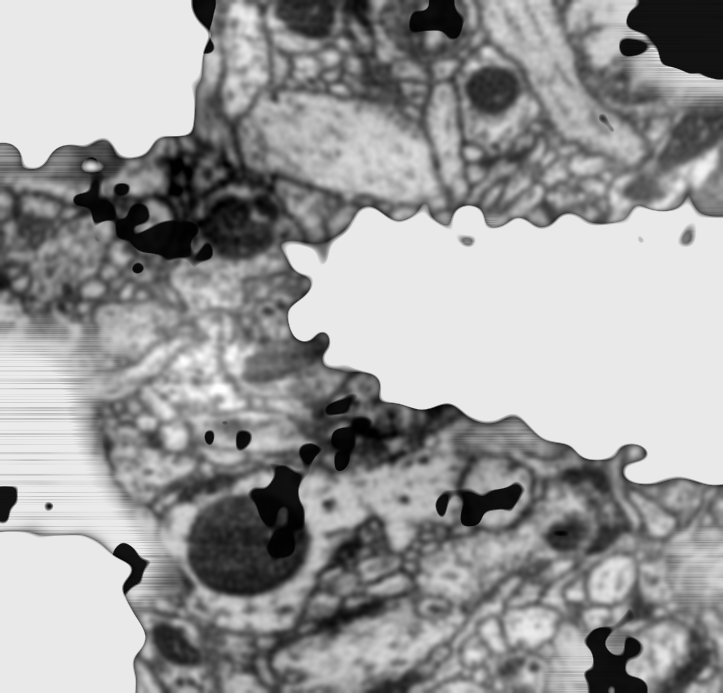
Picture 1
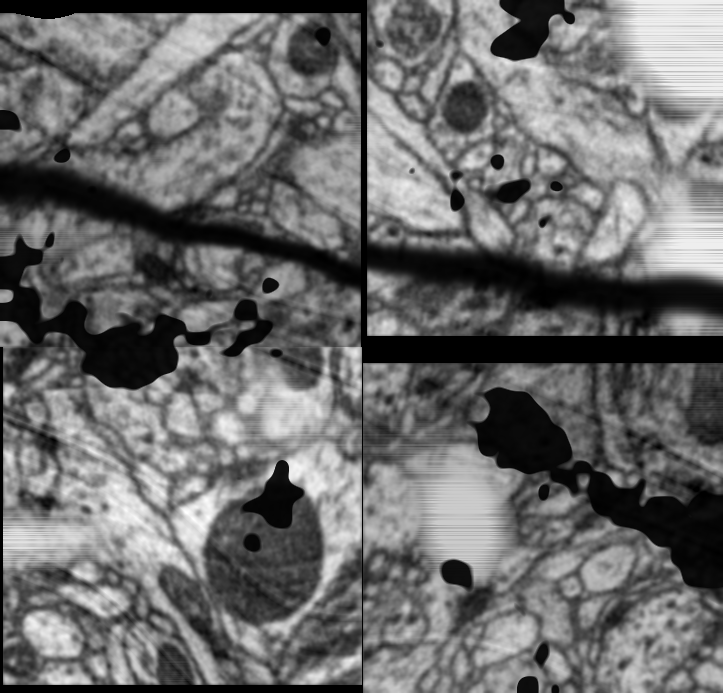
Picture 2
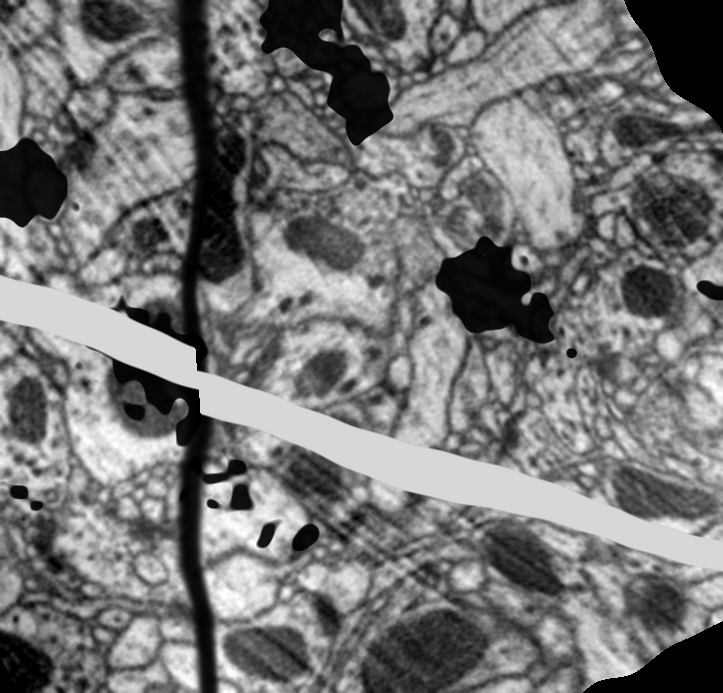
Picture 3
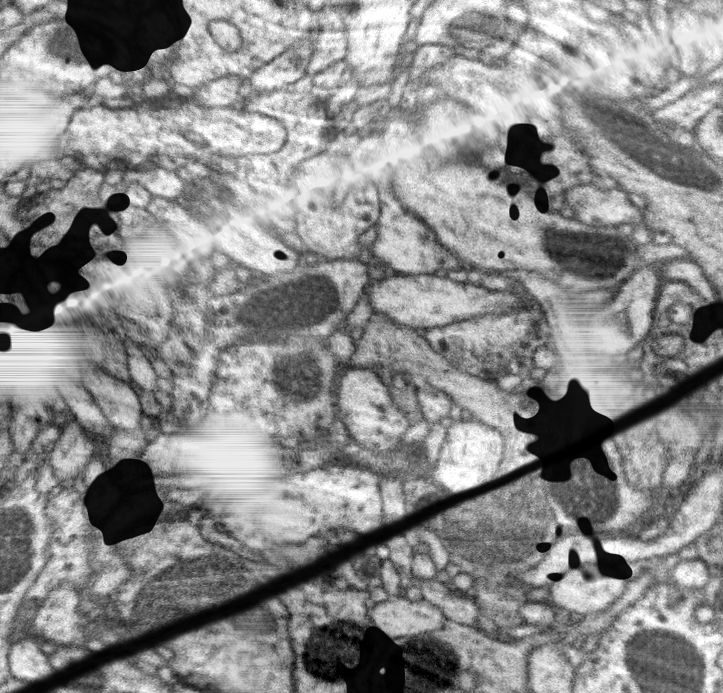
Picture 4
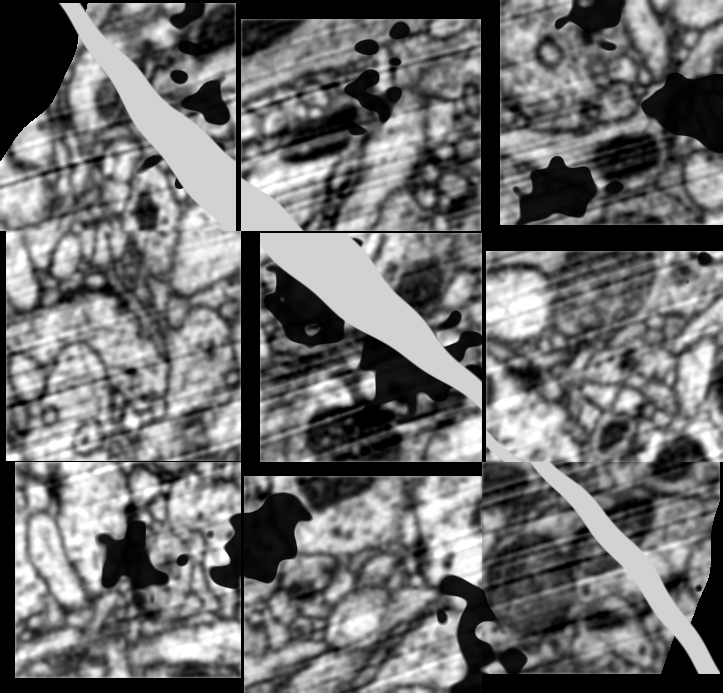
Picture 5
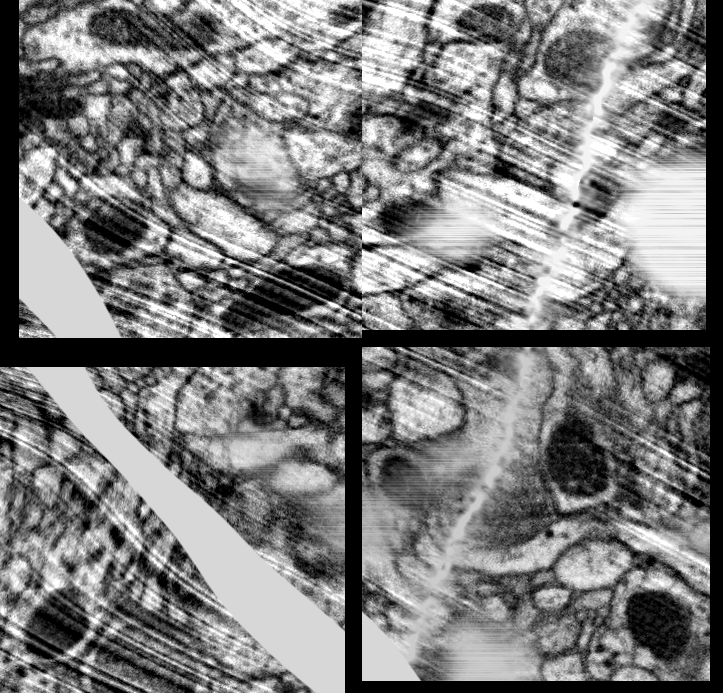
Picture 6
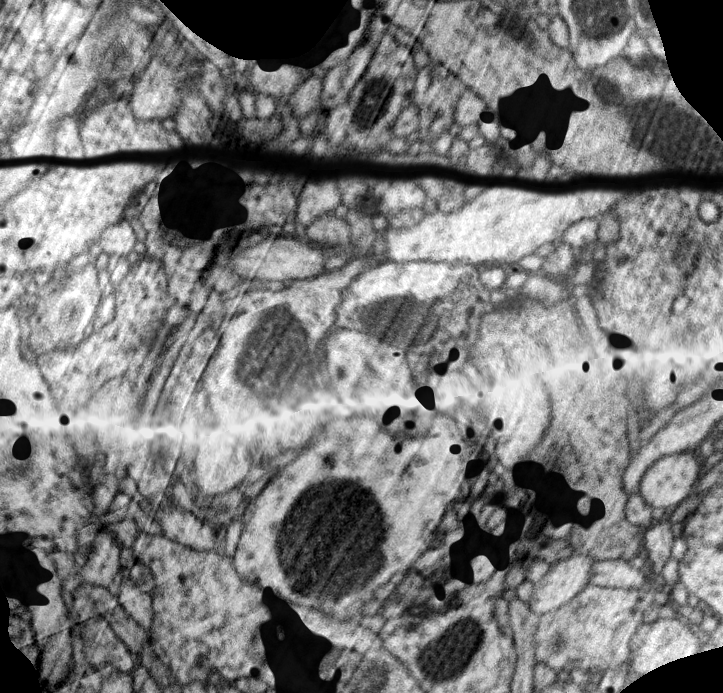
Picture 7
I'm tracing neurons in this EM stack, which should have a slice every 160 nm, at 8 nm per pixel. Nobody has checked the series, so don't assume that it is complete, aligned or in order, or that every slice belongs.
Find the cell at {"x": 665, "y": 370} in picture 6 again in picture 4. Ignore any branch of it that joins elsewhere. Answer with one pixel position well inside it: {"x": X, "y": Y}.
{"x": 680, "y": 434}

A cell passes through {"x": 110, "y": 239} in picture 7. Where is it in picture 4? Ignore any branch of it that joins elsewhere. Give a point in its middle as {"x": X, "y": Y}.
{"x": 163, "y": 183}

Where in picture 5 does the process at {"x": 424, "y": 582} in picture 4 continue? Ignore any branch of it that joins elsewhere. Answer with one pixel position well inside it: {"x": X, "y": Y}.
{"x": 713, "y": 319}

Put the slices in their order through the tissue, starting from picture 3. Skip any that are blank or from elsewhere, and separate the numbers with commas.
3, 1, 2, 7, 5, 4, 6

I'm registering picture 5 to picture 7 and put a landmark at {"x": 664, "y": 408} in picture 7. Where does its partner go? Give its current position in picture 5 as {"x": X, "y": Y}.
{"x": 642, "y": 142}

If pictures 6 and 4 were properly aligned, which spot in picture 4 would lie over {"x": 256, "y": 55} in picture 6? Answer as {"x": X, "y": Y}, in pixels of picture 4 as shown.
{"x": 242, "y": 89}

